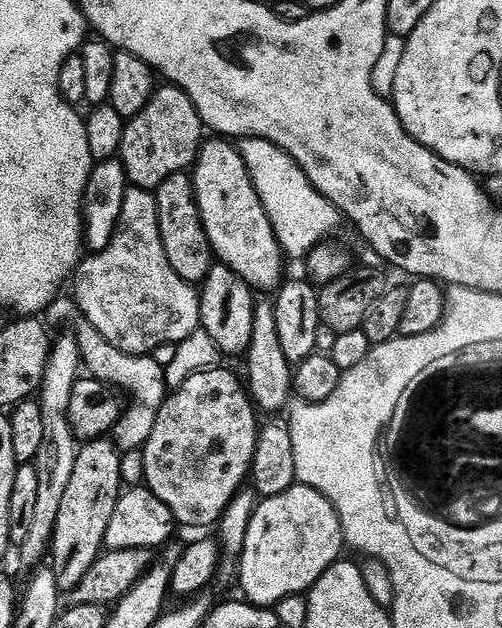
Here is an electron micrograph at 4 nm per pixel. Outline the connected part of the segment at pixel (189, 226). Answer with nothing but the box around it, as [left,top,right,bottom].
[155,171,213,284]

